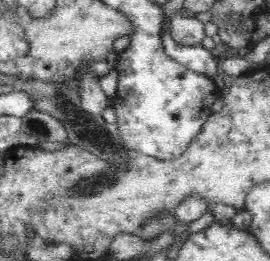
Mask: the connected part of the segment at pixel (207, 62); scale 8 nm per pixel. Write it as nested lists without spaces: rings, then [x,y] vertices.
[[[165,32],[162,41],[166,53],[179,64],[186,66],[189,71],[205,75],[211,80],[217,76],[217,60],[211,55],[211,51],[201,44],[193,46],[179,44],[173,40],[169,32]]]

